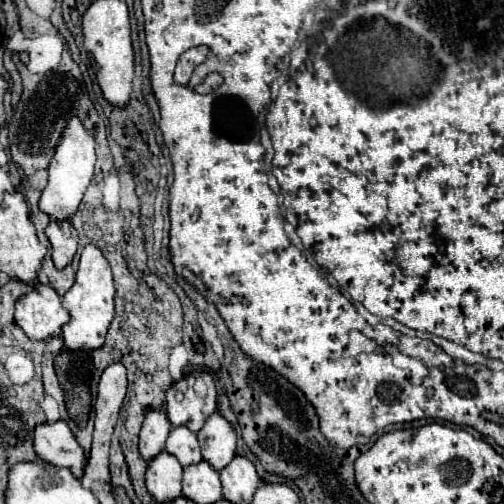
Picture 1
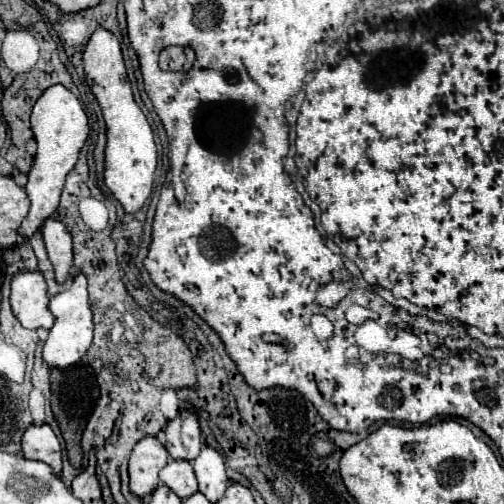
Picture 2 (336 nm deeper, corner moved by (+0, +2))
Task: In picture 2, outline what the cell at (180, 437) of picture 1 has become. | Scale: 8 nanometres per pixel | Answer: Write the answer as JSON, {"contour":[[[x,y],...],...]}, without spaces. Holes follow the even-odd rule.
{"contour":[[[169,461],[161,469],[159,479],[165,487],[169,487],[181,499],[191,497],[197,491],[195,473],[193,473],[193,467],[189,461]]]}

